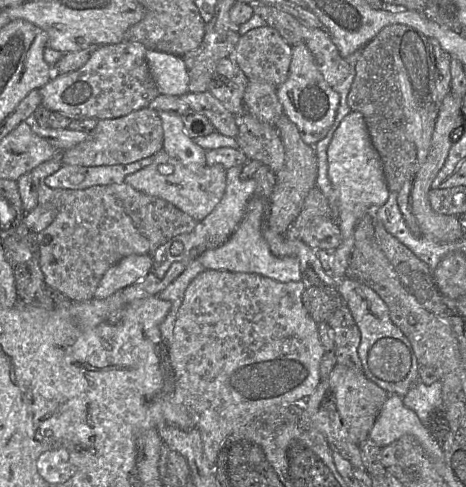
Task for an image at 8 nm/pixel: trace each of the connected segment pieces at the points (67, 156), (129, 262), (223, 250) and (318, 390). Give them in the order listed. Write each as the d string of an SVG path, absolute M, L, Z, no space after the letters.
M147 107L124 117L99 120L96 128L85 141L61 152L61 159L63 165L69 166L100 167L126 165L153 157L162 148L163 128L161 120L157 111Z
M148 254L129 255L110 267L99 282L94 297L105 299L115 292L143 279L152 269Z
M254 194L248 202L246 213L229 239L223 244L205 250L197 259L209 270L254 273L280 282L300 281L303 274L296 257L276 257L263 237L262 226L265 220L267 200Z
M336 363L329 375L320 380L305 401L305 409L313 425L325 436L329 444L339 441L359 445L368 438L388 393L368 379L363 371Z

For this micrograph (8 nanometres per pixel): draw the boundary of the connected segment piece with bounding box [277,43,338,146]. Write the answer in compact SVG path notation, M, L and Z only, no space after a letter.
M305 43L292 46L292 57L286 81L277 88L277 96L283 107L283 114L293 122L302 140L314 146L326 134L338 104L338 95L328 85Z

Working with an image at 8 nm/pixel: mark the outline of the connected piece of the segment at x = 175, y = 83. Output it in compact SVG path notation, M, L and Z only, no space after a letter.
M147 50L146 61L160 95L181 97L188 93L190 78L182 57Z

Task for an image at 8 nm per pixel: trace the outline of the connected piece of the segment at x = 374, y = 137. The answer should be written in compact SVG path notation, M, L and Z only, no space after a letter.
M388 25L361 49L353 71L347 105L363 115L371 142L382 161L386 185L398 194L403 184L414 178L428 156L440 108L430 65L428 38L407 25Z

